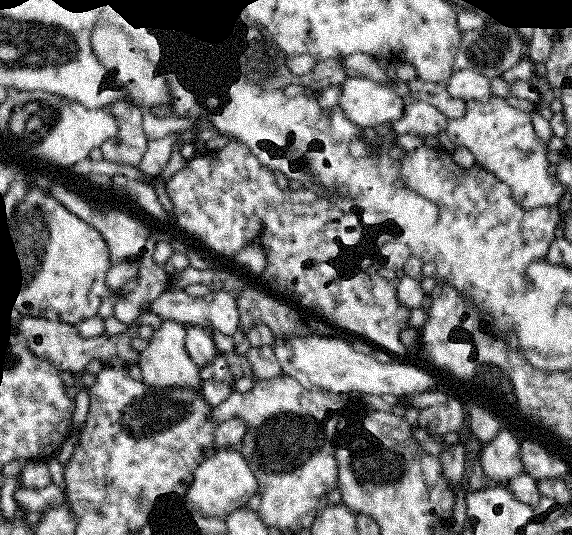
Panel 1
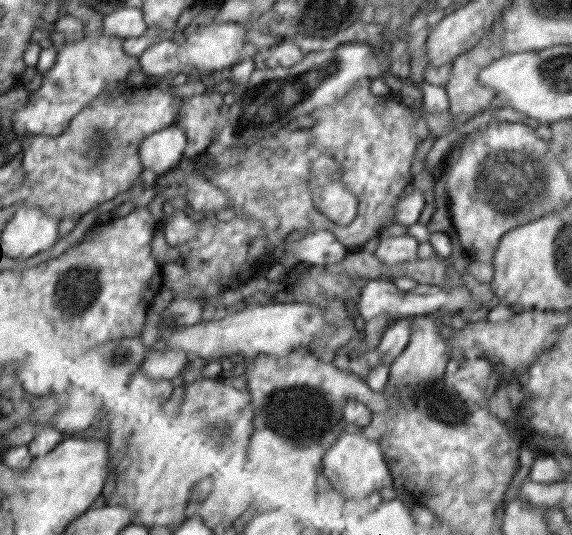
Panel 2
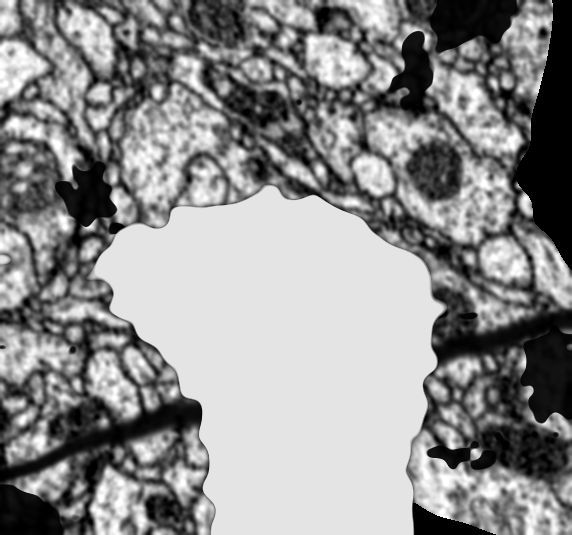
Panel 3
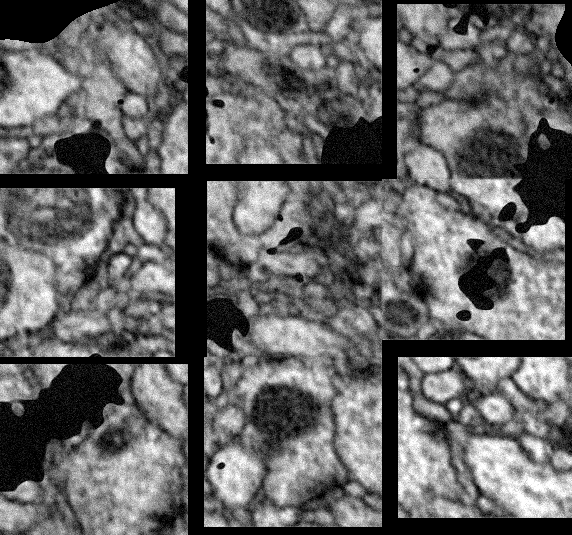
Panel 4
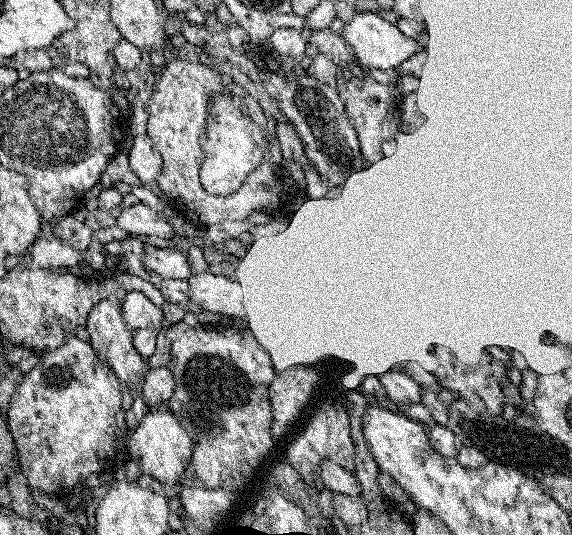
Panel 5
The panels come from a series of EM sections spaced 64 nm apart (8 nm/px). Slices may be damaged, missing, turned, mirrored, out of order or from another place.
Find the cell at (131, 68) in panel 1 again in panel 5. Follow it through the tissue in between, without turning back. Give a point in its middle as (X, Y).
(133, 11)

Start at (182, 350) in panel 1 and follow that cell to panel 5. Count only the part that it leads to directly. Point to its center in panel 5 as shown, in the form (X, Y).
(112, 343)

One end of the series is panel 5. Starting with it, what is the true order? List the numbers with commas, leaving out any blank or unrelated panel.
5, 4, 3, 2, 1

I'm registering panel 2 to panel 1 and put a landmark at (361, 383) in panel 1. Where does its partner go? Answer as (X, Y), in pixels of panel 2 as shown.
(226, 345)

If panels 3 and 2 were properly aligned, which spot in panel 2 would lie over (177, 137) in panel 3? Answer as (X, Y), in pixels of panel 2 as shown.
(358, 131)

